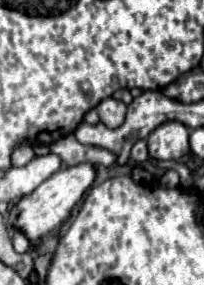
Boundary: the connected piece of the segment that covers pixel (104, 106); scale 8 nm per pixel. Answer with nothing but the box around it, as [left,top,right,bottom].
[96,99,126,127]

